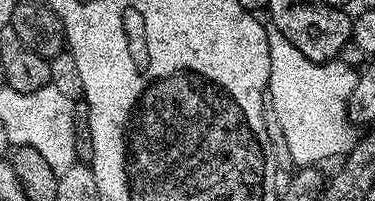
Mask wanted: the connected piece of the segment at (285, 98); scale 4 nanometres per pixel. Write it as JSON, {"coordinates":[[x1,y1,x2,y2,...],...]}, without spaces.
{"coordinates":[[268,28,270,42,270,78,268,79,268,97,274,104,278,116,274,119,275,126,280,127,280,136,284,139,284,148,296,166,320,166,323,160,343,158,355,146,358,132,351,128,348,105,352,91,358,79,357,69,346,66,339,58,317,62,306,58,302,50,298,50,282,34,282,30]]}

